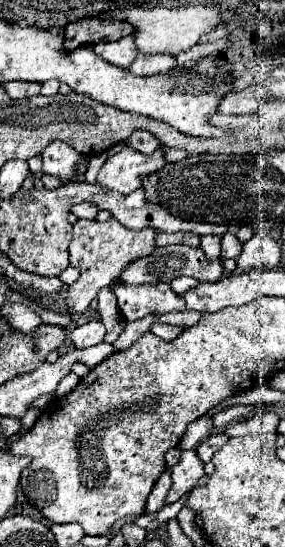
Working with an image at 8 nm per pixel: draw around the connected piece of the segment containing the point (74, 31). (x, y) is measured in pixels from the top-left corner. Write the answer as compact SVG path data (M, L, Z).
M83 18L77 22L71 22L63 30L65 38L65 50L73 52L75 48L81 48L83 44L97 44L97 42L115 42L127 34L131 34L133 28L125 22L109 22L103 18Z

